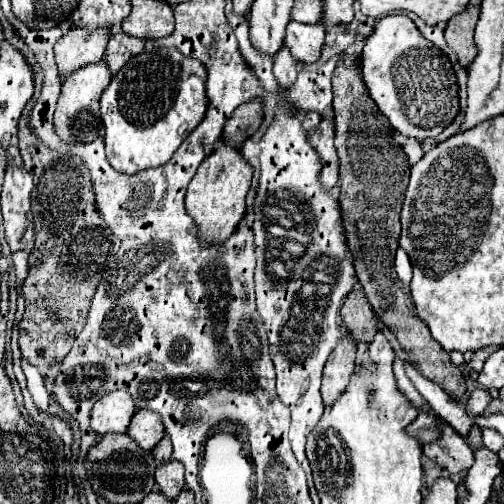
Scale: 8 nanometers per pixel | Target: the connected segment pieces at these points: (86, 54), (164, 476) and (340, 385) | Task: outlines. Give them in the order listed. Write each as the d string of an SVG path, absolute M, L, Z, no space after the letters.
M72 28L68 30L54 46L60 76L68 76L80 66L100 62L104 56L108 38L110 38L108 28L96 28L96 30Z
M168 462L156 470L156 484L164 496L176 500L184 488L184 466L180 462Z
M344 336L324 366L324 380L322 380L322 398L326 406L332 406L336 398L344 392L350 382L350 374L356 366L356 342Z

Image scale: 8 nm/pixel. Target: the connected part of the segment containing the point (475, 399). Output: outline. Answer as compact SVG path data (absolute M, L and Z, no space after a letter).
M478 388L478 390L474 390L474 392L470 394L468 404L466 404L466 412L468 412L470 416L478 416L478 414L482 414L482 410L490 404L490 400L492 400L490 392Z

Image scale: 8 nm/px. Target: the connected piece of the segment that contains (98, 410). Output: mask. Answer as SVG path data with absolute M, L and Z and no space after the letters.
M116 390L100 398L92 408L92 430L98 434L128 430L128 424L136 412L134 400L128 392Z

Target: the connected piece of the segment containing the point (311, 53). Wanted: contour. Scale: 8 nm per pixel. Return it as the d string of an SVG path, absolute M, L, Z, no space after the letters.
M290 22L286 30L284 44L292 50L294 58L312 64L318 62L324 46L324 26L322 24L300 24L300 22Z

